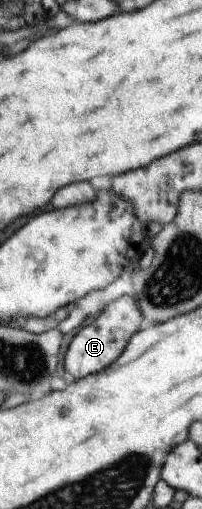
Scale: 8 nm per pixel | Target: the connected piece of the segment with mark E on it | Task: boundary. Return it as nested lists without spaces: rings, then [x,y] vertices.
[[[130,294],[123,295],[119,299],[111,301],[103,311],[93,319],[91,324],[85,325],[79,329],[79,333],[71,339],[71,343],[65,351],[65,372],[73,379],[81,379],[85,375],[93,375],[101,369],[105,369],[109,363],[113,363],[121,351],[125,349],[125,345],[129,343],[131,335],[139,330],[143,318],[141,311],[135,303],[135,299]]]

